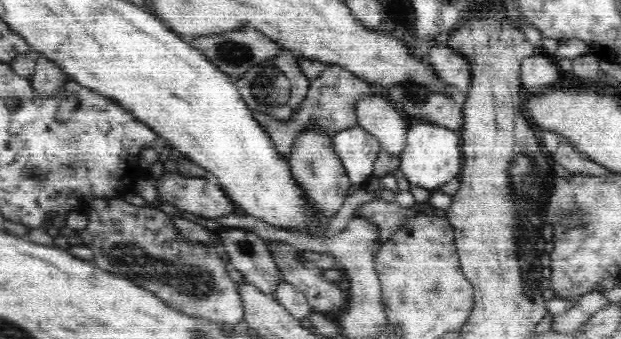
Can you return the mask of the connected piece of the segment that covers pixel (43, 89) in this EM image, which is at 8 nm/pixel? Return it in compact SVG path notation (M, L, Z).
M36 54L36 70L33 72L30 82L36 90L36 94L43 96L55 96L64 84L69 81L63 68L57 67L51 59L46 56Z

